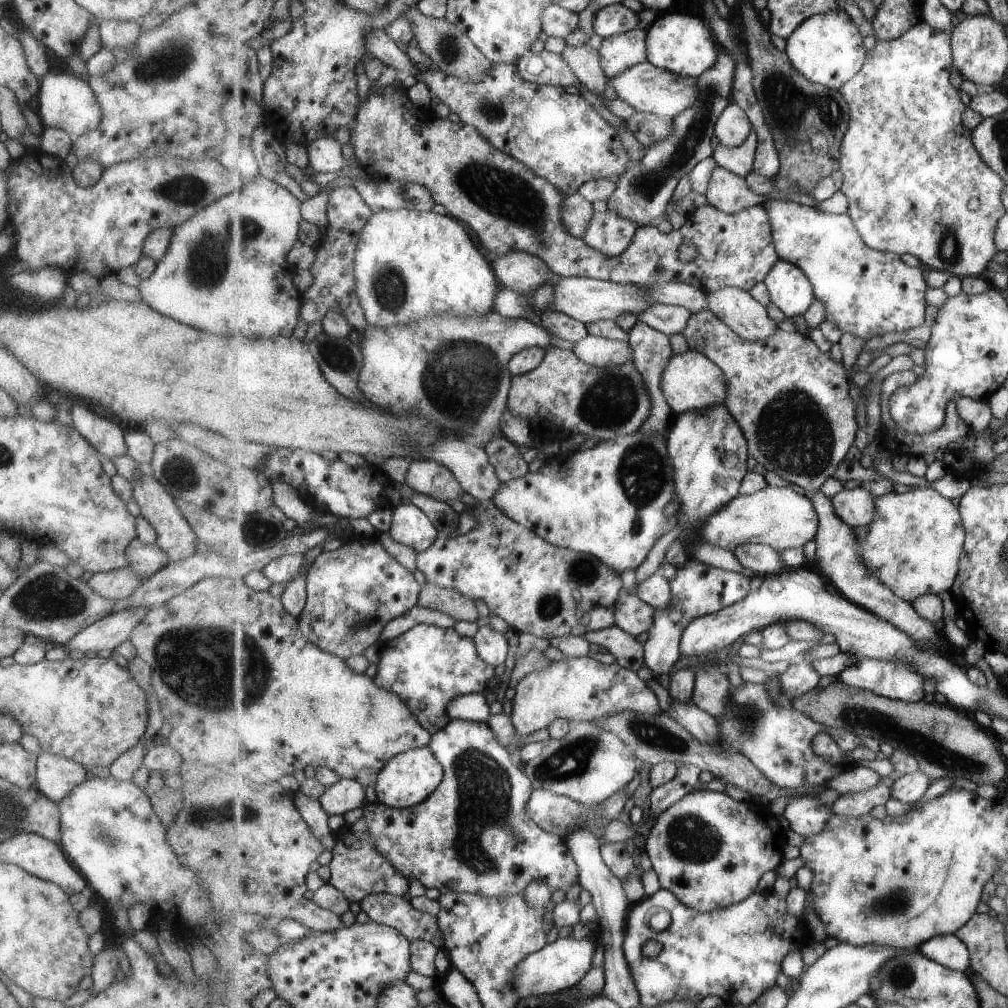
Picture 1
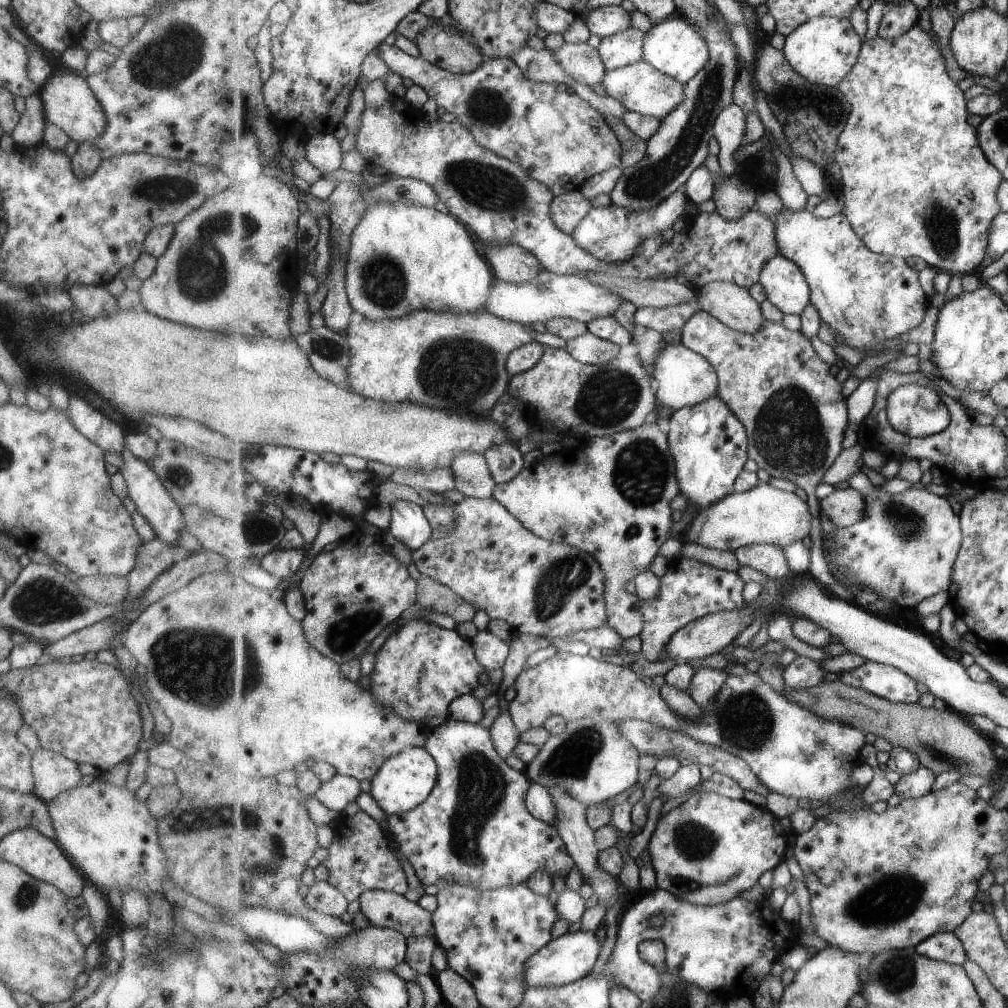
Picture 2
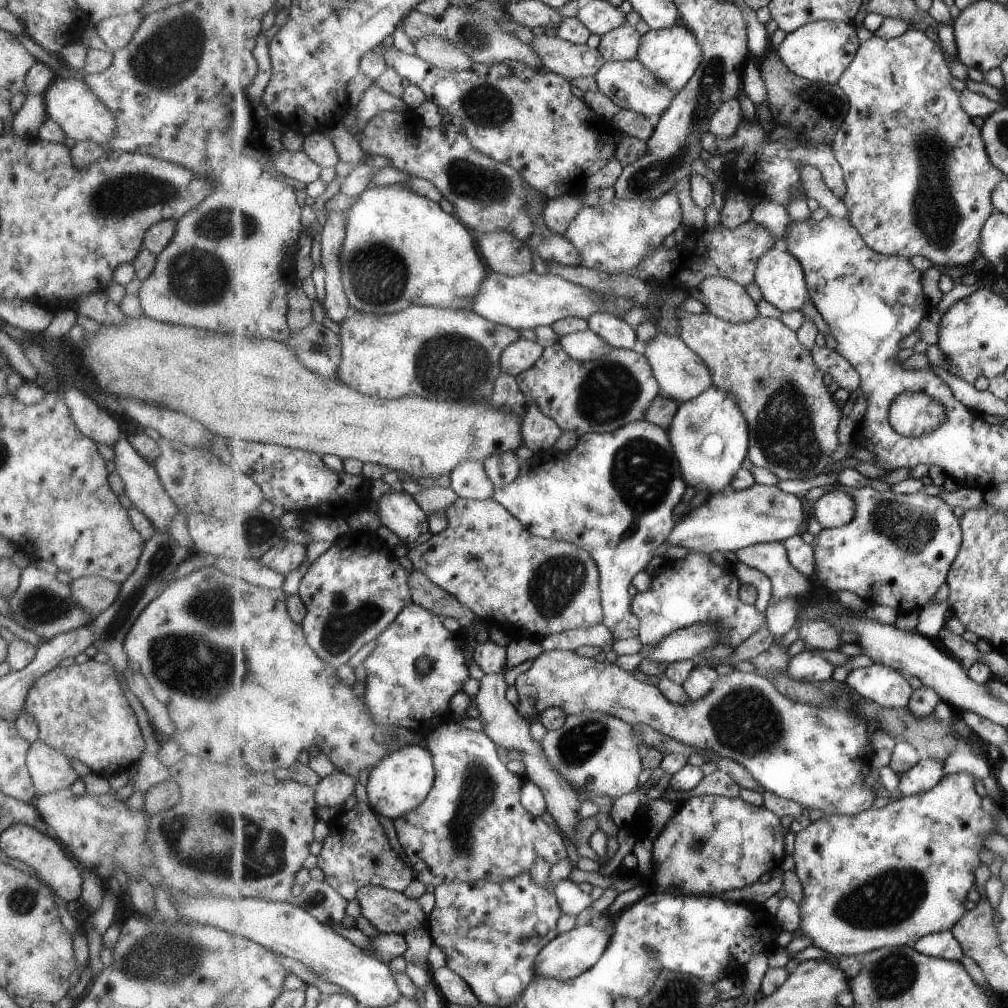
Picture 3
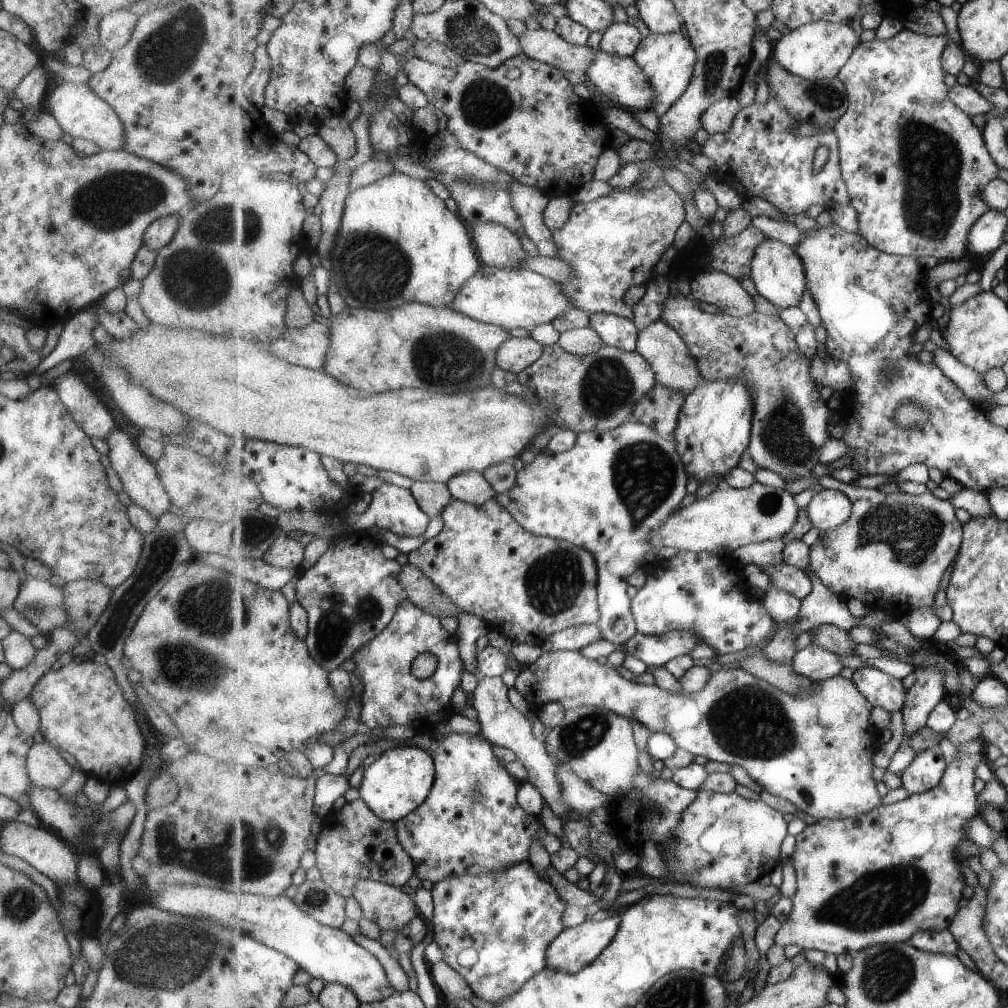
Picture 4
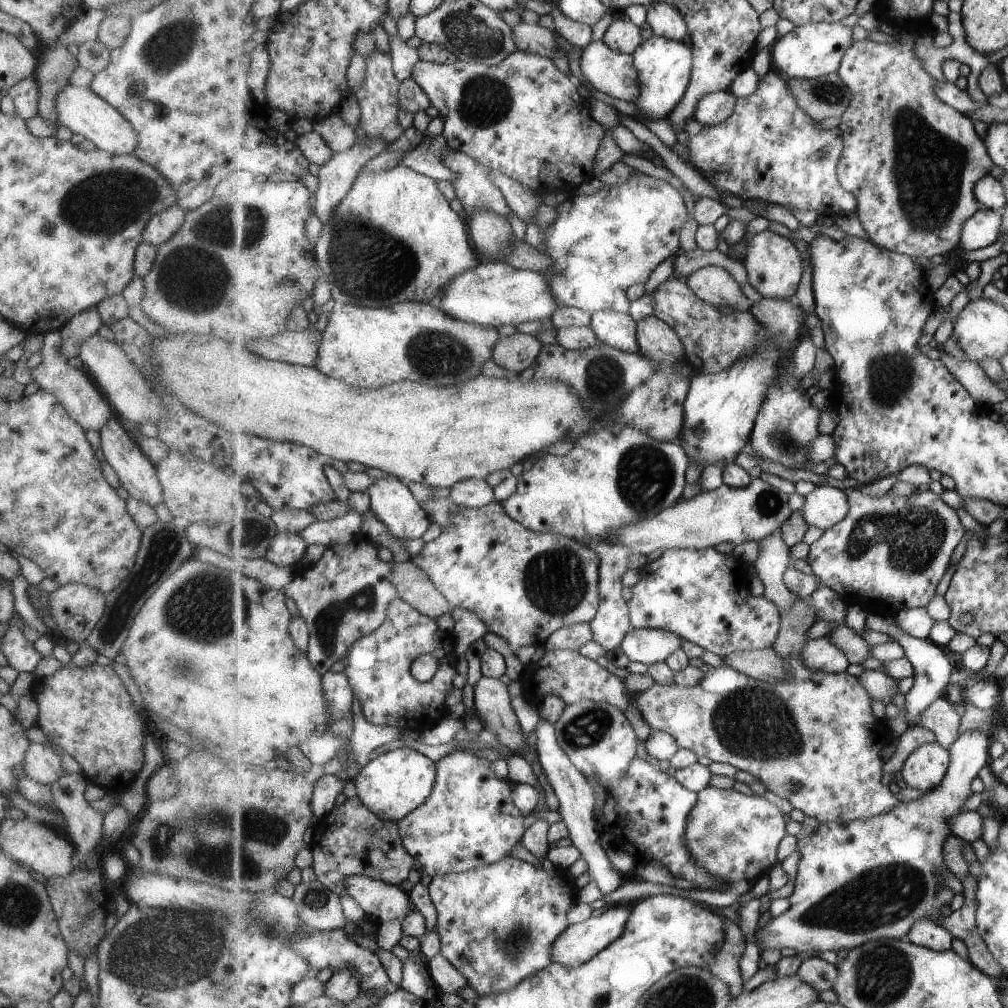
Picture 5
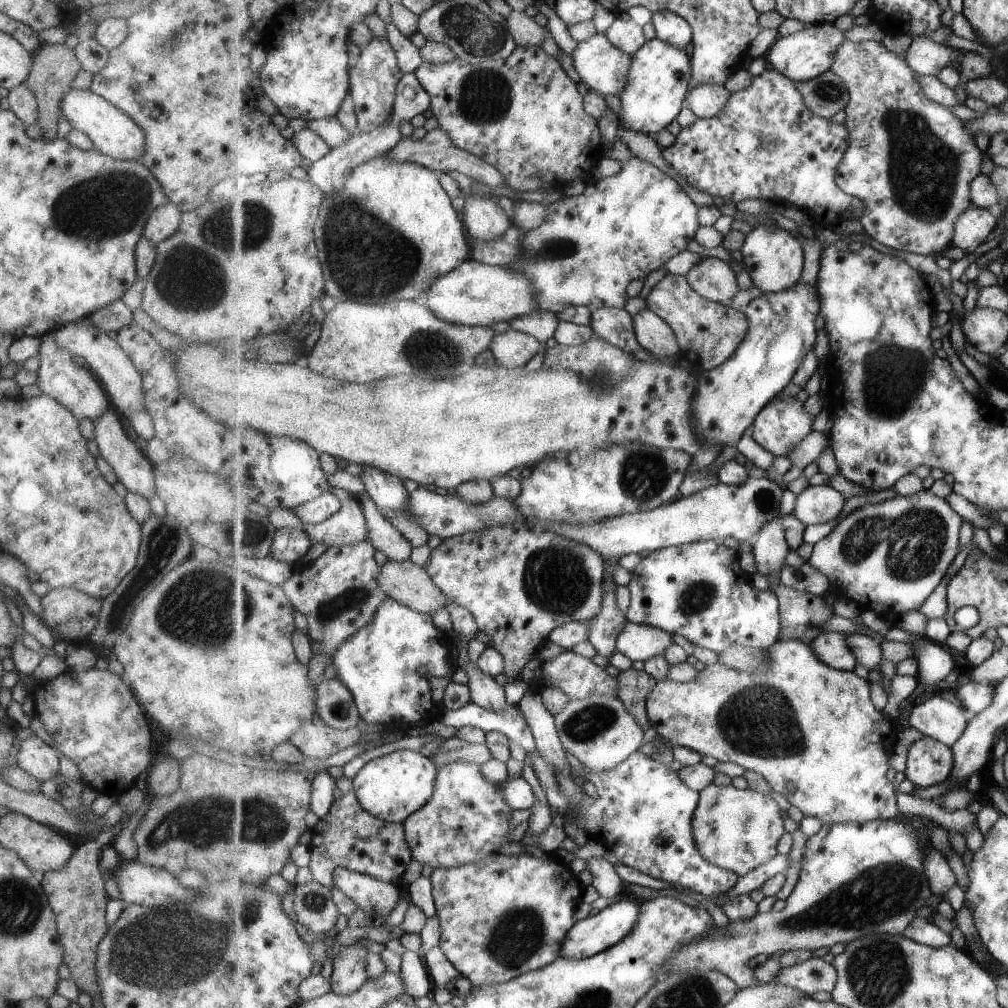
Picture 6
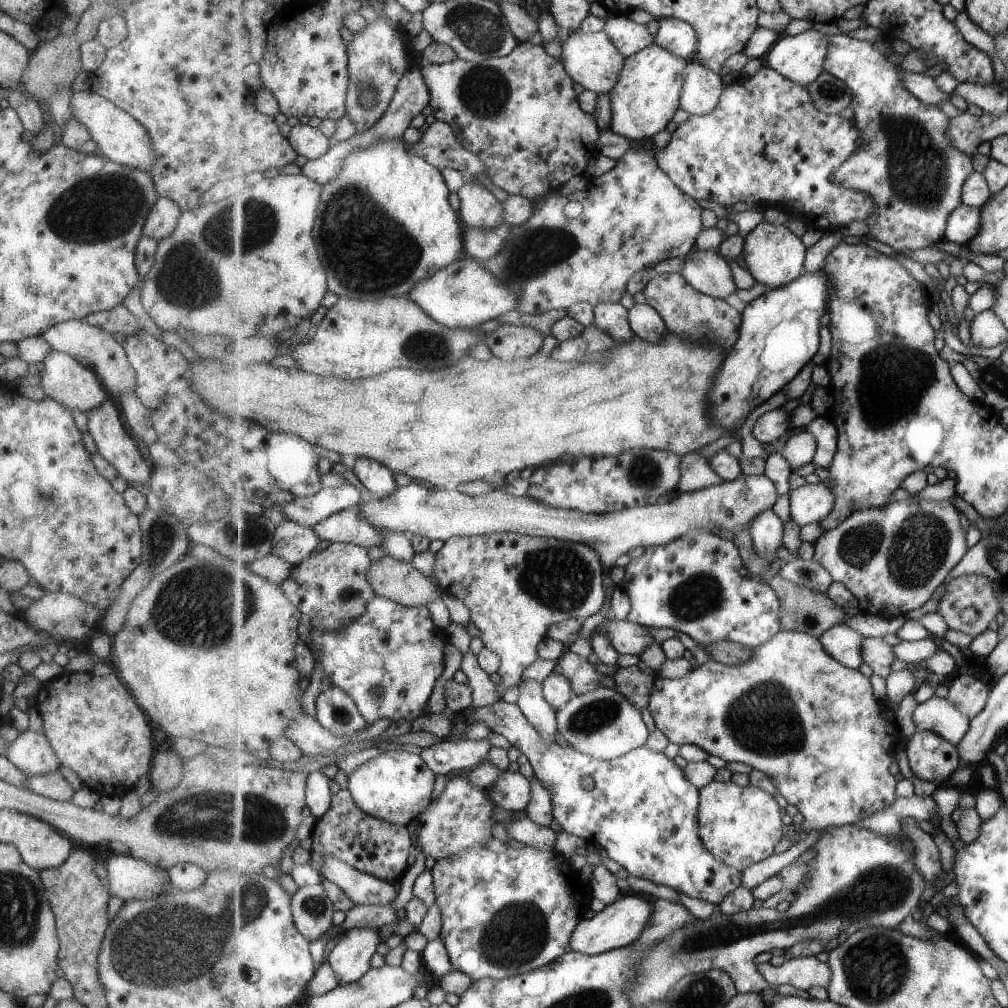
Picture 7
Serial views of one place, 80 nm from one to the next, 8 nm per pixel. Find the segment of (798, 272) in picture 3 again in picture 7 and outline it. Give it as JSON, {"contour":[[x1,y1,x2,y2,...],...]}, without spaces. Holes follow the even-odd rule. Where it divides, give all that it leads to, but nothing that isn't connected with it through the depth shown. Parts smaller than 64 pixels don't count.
{"contour":[[763,221,745,237,742,256,745,266,756,282,765,285,768,289,779,289,796,281,805,272,803,268,805,268,808,248,801,237,791,232,787,226]]}

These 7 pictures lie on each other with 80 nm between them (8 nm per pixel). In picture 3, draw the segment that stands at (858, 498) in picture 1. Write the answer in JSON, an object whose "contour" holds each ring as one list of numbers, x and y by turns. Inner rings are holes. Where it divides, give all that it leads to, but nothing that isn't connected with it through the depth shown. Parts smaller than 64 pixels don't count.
{"contour":[[847,491,826,492,813,505,815,517,825,529,848,525,856,517,856,498]]}

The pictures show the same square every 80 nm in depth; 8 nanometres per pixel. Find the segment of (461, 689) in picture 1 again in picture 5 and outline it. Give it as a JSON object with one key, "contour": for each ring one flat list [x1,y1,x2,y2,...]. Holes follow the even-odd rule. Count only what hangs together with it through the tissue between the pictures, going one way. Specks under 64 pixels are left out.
{"contour":[[397,598,388,606,388,618,379,629,360,638,348,654,341,660,345,665,345,674,353,685,354,693,359,699,362,713,365,718,374,725,382,727,397,727,402,730,416,730,419,733,427,728,433,728,435,724,451,712,446,703,449,695,454,691,459,656,452,650,451,632,441,630,438,620,421,614,412,604,405,599],[423,654,433,654,439,659,439,670,429,682,419,682,411,667,413,661]]}

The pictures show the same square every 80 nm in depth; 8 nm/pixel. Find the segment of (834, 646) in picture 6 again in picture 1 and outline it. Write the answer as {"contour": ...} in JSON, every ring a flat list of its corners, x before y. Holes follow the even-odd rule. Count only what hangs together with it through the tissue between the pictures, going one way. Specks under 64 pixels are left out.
{"contour":[[801,657,779,677,782,689,791,700,807,694,821,682,817,670]]}

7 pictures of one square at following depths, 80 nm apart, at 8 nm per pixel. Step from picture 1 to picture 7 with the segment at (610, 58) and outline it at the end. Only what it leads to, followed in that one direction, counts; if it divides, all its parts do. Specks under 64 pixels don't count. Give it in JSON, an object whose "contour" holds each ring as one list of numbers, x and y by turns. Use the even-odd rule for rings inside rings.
{"contour":[[610,13,604,31,627,58,656,41,656,35,651,36,647,26,635,22,628,15]]}

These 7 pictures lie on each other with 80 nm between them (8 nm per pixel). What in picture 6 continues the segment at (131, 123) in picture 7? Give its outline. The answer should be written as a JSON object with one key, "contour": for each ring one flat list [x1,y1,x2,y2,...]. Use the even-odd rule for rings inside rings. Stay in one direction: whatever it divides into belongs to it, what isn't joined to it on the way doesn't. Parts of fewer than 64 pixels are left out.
{"contour":[[70,88,60,100,60,112,72,129,84,132,95,148,117,160,138,160,144,151,143,131,116,106,87,89]]}

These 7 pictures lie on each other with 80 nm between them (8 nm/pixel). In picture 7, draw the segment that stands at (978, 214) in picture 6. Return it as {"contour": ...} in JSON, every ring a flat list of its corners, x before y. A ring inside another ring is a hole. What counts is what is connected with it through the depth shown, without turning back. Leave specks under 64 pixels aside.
{"contour":[[961,203,948,220,946,240,961,246,968,245,982,229,981,212,983,212,982,208]]}

